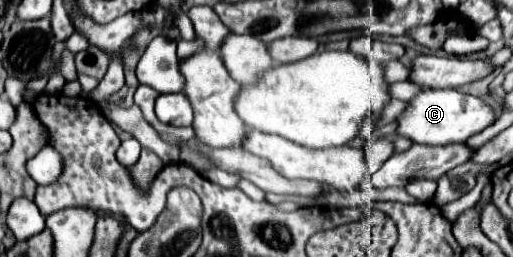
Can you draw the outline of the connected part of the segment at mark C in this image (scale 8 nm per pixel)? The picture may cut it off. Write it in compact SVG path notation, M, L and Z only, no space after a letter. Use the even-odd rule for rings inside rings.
M428 89L416 95L408 109L398 117L396 133L412 139L414 143L426 145L450 145L450 143L466 143L476 133L484 131L496 121L496 111L484 99L460 93L456 89Z

